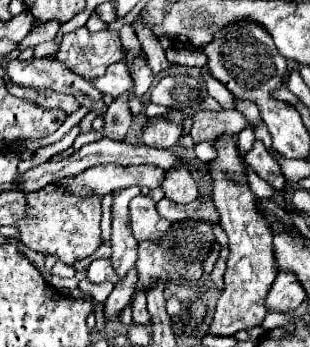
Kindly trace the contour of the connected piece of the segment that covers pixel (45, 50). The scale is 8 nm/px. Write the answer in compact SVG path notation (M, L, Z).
M55 40L52 41L47 41L41 44L38 44L35 48L34 51L36 53L37 58L42 58L42 57L51 57L56 54L56 52L59 49L59 44Z

